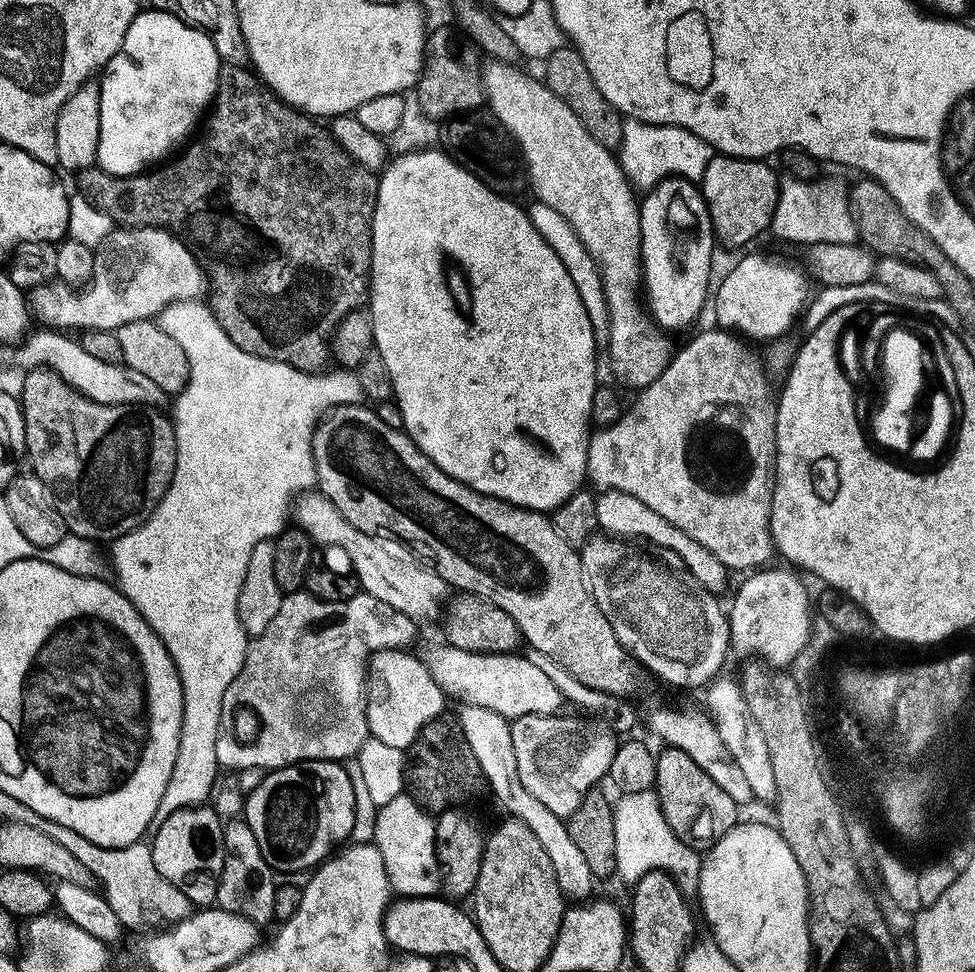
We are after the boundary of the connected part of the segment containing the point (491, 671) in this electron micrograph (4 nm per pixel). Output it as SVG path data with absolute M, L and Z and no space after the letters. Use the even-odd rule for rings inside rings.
M451 646L436 648L426 663L434 682L449 697L465 705L485 708L513 720L523 715L555 716L561 711L562 697L554 682L523 654L511 652L467 652Z

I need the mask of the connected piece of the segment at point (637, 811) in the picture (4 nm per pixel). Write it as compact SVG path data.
M655 791L624 792L621 797L620 801L615 801L612 810L616 876L632 886L647 872L665 872L676 879L677 886L684 893L695 893L700 887L701 853L670 830Z

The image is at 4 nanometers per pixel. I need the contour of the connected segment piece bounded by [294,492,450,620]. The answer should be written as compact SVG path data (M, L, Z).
M319 492L305 493L299 497L294 508L294 520L317 547L334 546L348 554L352 564L351 571L359 578L361 591L386 602L415 620L439 617L442 605L449 599L450 586L433 569L425 565L420 566L421 561L417 557L392 554L382 544L384 542L381 539L354 527L348 519L339 514L338 508L332 502Z

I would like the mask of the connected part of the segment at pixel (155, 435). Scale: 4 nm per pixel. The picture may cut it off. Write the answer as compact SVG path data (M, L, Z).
M49 368L29 369L25 373L25 380L22 384L22 392L18 394L24 416L24 429L26 430L25 451L28 462L31 462L33 475L39 477L41 481L48 485L52 495L56 499L58 514L62 514L65 529L69 533L81 536L93 542L111 542L119 540L121 536L132 532L140 524L145 524L148 517L158 505L160 499L166 494L166 490L172 481L172 475L176 469L176 430L171 419L163 416L162 410L157 407L147 406L146 404L130 405L104 405L98 404L68 385L59 375Z

